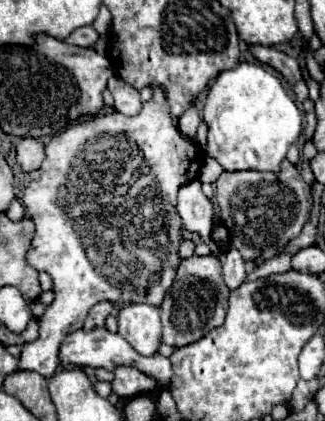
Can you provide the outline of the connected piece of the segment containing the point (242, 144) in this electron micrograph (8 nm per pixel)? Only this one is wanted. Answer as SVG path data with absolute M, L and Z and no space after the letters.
M240 62L235 68L221 72L211 82L203 106L203 120L209 126L207 154L215 158L225 170L259 170L277 174L289 146L295 144L301 134L301 112L297 110L293 98L287 96L278 74L271 67L268 69L256 63Z

